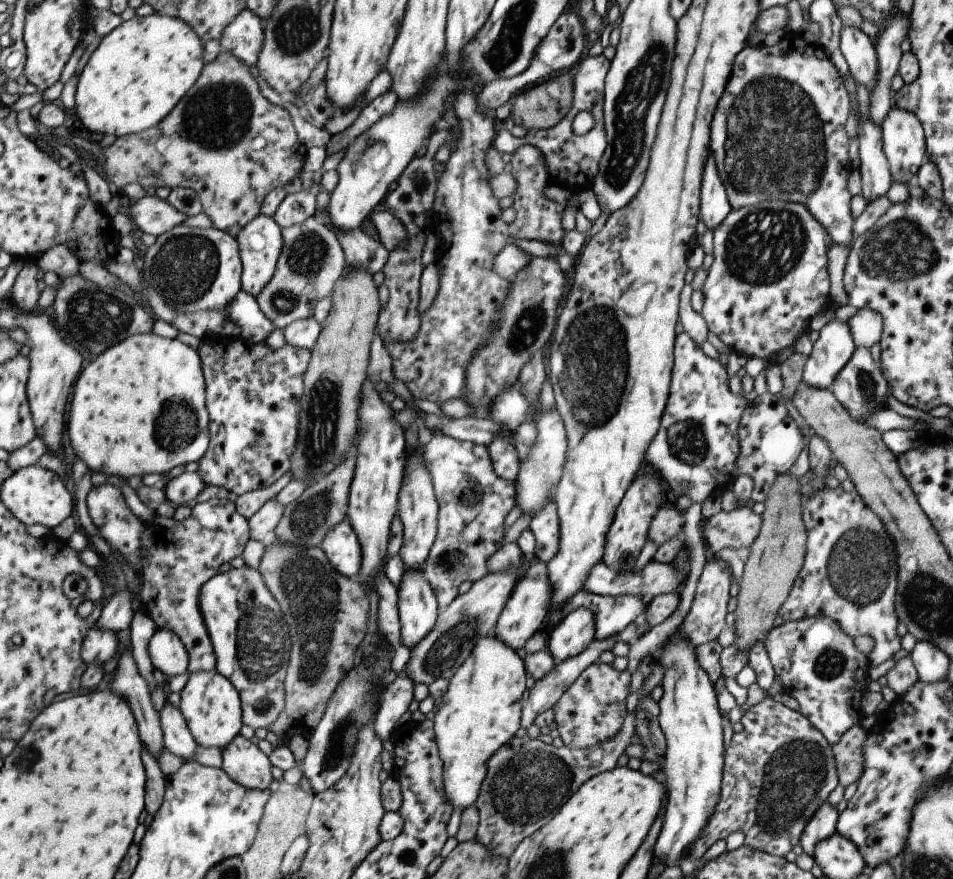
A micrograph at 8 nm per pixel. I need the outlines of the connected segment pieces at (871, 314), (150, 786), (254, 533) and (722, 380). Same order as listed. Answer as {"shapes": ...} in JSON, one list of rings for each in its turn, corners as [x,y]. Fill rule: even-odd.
{"shapes":[[[[857,309],[855,314],[844,320],[849,327],[852,341],[856,347],[868,349],[880,339],[882,318],[875,311]]],[[[142,745],[141,762],[145,772],[145,806],[144,810],[147,814],[153,816],[154,812],[159,808],[164,793],[165,776],[161,774],[161,770],[155,758],[145,745]]],[[[270,498],[257,512],[248,518],[248,536],[267,547],[274,538],[274,528],[281,518],[284,507],[278,500]]],[[[684,331],[674,342],[669,398],[661,428],[645,452],[645,462],[667,482],[673,498],[684,494],[692,503],[713,502],[733,486],[740,449],[736,430],[748,401],[744,392],[732,394],[727,389],[726,366],[707,357]]]]}

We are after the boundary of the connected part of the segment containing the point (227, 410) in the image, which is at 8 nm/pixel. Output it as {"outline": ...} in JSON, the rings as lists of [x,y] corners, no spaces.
{"outline":[[[218,334],[201,337],[195,350],[204,378],[204,403],[208,414],[208,447],[197,461],[196,473],[205,485],[225,488],[237,496],[268,487],[289,470],[289,458],[296,448],[300,400],[304,393],[302,376],[310,350],[287,343],[272,350],[265,341],[250,343],[240,335],[225,337]]]}

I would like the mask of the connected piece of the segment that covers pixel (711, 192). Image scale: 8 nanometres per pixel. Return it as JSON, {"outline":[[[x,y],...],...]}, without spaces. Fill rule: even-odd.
{"outline":[[[712,156],[704,166],[700,188],[700,213],[698,218],[706,230],[713,230],[732,209],[728,203],[725,189],[715,172]]]}

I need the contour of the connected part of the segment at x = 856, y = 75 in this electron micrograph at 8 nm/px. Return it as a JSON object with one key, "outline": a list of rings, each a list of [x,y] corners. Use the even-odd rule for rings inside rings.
{"outline":[[[840,27],[840,39],[838,42],[839,50],[848,66],[849,78],[864,86],[868,92],[872,90],[876,83],[876,74],[878,70],[874,44],[859,29],[852,27]]]}

